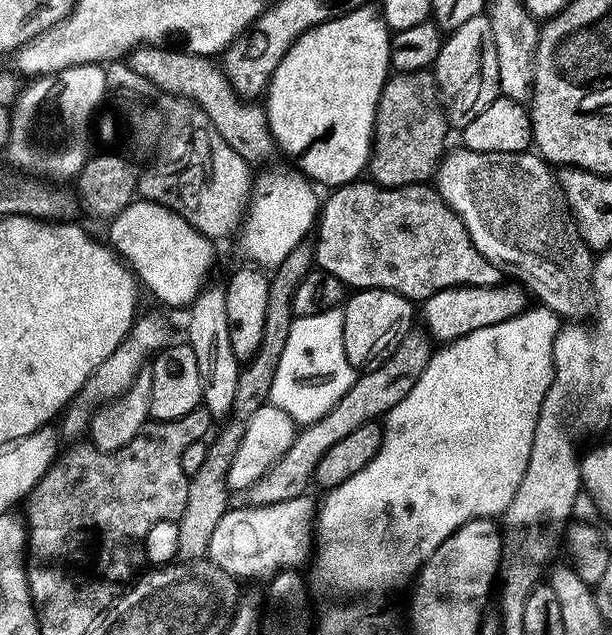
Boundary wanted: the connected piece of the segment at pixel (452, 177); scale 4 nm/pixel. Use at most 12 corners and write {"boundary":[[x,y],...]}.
{"boundary":[[457,146],[435,187],[540,307],[590,315],[595,256],[532,151]]}

